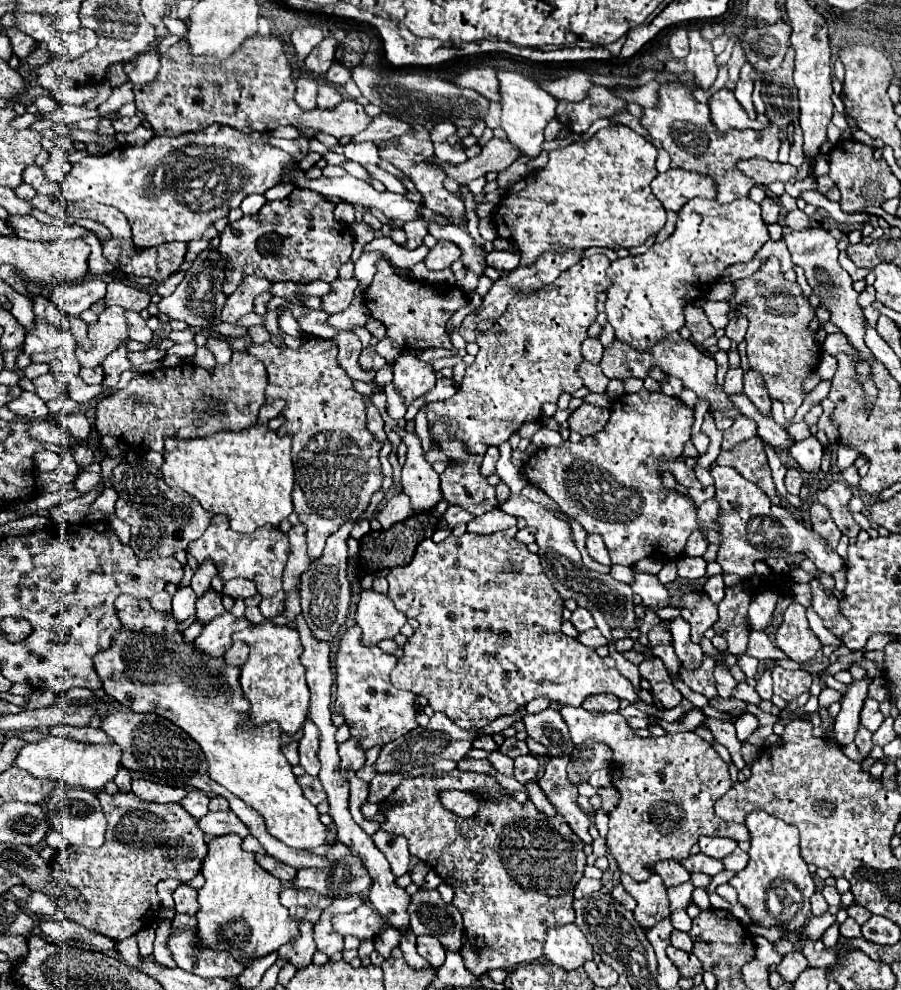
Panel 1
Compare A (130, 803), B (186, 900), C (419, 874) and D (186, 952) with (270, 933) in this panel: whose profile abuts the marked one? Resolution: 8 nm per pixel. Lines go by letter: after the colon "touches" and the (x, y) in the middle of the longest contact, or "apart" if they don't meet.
A: touches (203, 858)
B: touches (198, 903)
C: apart
D: touches (221, 950)

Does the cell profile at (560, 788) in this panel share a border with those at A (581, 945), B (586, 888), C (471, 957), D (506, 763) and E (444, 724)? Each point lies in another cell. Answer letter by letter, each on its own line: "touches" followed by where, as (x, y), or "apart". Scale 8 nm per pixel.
A: apart
B: apart
C: touches (571, 828)
D: apart
E: apart

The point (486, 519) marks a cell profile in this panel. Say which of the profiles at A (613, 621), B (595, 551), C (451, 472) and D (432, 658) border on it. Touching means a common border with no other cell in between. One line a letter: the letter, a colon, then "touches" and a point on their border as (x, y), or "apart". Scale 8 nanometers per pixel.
A: touches (507, 513)
B: apart
C: touches (486, 511)
D: touches (490, 533)

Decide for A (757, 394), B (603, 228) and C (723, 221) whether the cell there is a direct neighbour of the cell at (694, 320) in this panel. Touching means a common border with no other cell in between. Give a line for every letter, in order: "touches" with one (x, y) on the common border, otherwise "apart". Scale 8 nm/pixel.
A: apart
B: apart
C: touches (684, 313)

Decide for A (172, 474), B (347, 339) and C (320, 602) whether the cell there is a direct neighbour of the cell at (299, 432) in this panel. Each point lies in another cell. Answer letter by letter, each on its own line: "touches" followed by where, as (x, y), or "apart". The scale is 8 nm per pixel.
A: touches (292, 465)
B: touches (338, 361)
C: touches (345, 522)

